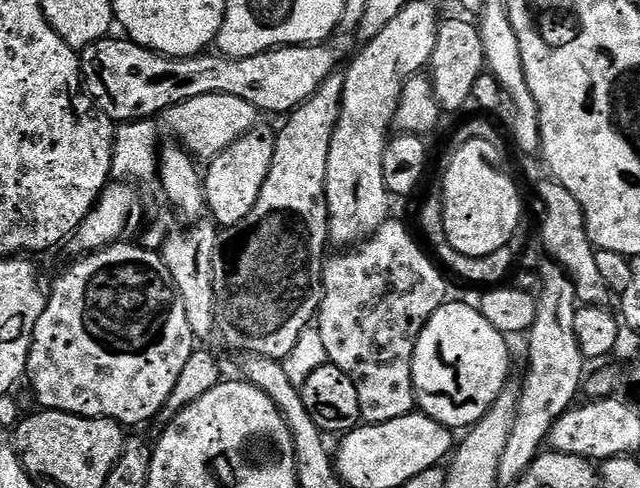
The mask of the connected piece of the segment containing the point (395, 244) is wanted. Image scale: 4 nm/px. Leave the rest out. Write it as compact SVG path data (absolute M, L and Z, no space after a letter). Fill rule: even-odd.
M389 218L378 231L359 244L341 251L344 252L341 256L333 260L331 257L324 266L324 296L320 300L318 313L322 343L326 346L328 363L338 366L338 370L342 370L342 374L354 382L354 390L358 390L360 419L364 424L394 422L394 418L409 416L417 407L412 373L416 338L424 329L426 321L449 299L445 273L437 267L427 251L424 253L420 249L421 241L417 240L408 233L406 225ZM404 308L412 308L413 317L408 316Z

